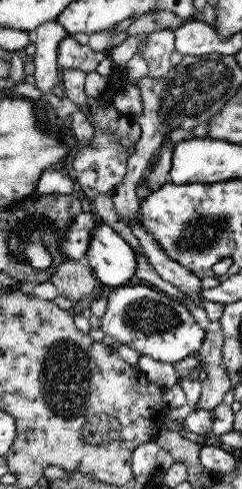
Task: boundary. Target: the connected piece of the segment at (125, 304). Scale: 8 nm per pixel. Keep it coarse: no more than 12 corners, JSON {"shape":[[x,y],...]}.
{"shape":[[148,284],[115,287],[103,333],[139,356],[202,348],[188,307]]}

